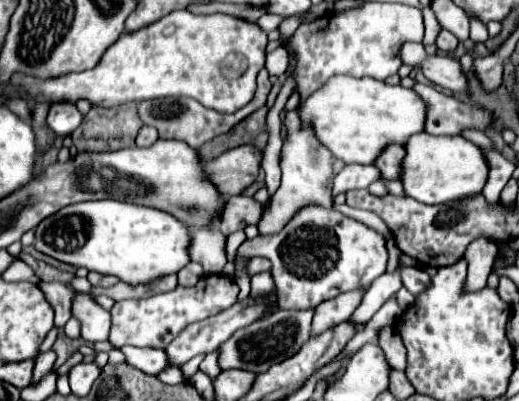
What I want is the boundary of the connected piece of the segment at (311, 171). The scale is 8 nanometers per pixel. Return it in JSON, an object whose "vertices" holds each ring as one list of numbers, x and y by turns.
{"vertices":[[294,109,284,119,286,137,282,145,280,155,280,167,282,167,282,185,278,191,270,197,268,209,264,211,258,233,260,235,274,235,282,231,282,227,302,209,308,205,320,205,324,209,332,209,332,179,334,179,334,167,332,159,334,155,326,145,322,145,314,133,314,127,304,125,300,119,300,109]]}

